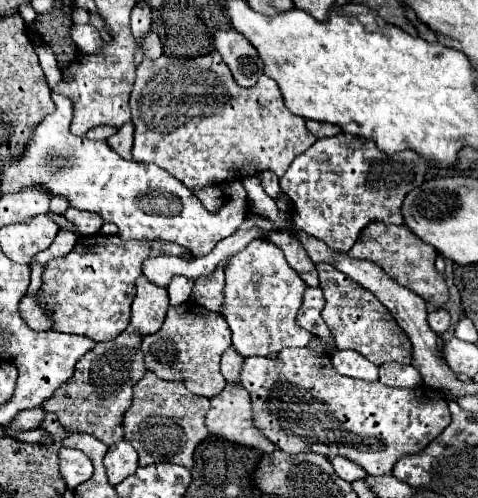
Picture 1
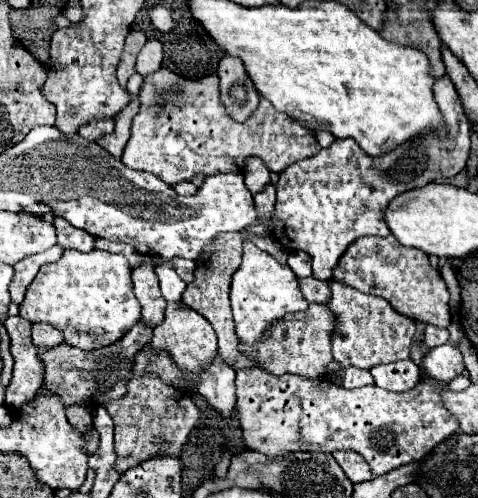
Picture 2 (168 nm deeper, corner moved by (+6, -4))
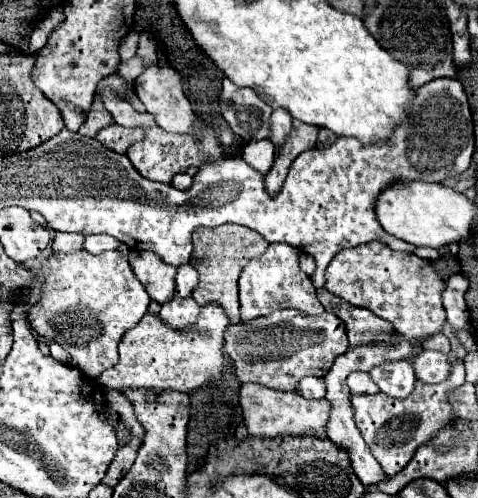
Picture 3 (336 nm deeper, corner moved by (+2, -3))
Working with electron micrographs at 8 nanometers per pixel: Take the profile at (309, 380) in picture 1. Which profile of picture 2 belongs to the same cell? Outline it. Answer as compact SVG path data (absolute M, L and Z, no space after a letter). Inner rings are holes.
M262 368L236 370L236 390L238 390L238 420L242 426L242 438L246 448L264 452L266 456L280 456L282 452L336 452L336 450L356 450L366 458L374 476L386 474L402 464L426 458L436 444L458 432L456 418L444 408L440 392L444 384L422 378L408 392L388 392L378 386L362 386L354 390L344 390L334 386L326 376L302 378L302 376L272 376Z

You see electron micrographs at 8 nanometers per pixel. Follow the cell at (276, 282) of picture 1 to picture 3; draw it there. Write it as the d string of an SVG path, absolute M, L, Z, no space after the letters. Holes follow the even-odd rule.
M272 243L264 255L250 259L250 263L242 269L240 275L240 317L244 323L270 315L274 311L292 307L302 313L324 313L322 303L316 297L316 289L306 273L298 267L298 255L296 247L288 247L288 243Z

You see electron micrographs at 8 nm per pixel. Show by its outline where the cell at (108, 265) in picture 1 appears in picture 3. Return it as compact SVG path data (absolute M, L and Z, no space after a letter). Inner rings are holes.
M116 249L100 255L92 255L88 251L78 251L70 255L52 253L48 259L42 261L42 267L36 271L36 277L40 277L42 295L28 311L30 327L40 337L54 339L56 343L60 343L72 355L72 365L90 377L96 377L108 367L112 367L118 361L118 343L122 335L148 313L150 305L150 297L132 273L128 259Z

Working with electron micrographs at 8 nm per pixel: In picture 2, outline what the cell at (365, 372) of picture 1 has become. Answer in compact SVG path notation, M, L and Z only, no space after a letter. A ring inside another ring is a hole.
M344 368L342 372L342 386L344 388L360 388L360 386L368 386L368 384L374 384L372 376L368 370L360 370L360 368Z

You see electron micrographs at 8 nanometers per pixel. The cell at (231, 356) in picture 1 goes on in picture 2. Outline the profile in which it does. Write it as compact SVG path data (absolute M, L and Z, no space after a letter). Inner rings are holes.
M224 232L224 234L216 236L216 240L212 240L212 244L204 246L202 256L196 260L194 280L182 292L182 302L188 304L190 308L194 308L198 314L202 314L212 324L212 328L214 328L214 332L218 336L218 352L226 360L226 364L230 364L232 368L256 366L256 362L244 358L238 352L238 340L236 340L236 332L234 332L234 320L232 320L230 298L228 298L232 274L238 270L238 266L242 262L242 242L244 240L252 240L260 250L272 254L280 262L288 258L288 250L282 244L278 244L278 240L272 238L272 236L252 236L248 232Z

